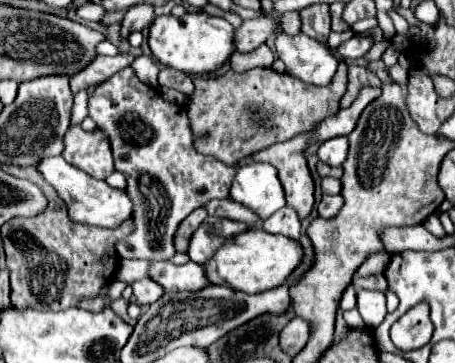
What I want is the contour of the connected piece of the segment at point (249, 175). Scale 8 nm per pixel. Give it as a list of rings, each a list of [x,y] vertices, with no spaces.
[[[248,164],[238,168],[230,198],[256,212],[262,220],[286,206],[284,190],[272,164]]]

